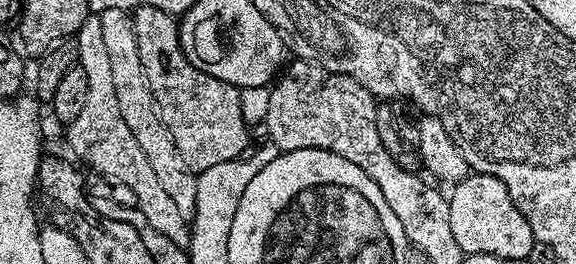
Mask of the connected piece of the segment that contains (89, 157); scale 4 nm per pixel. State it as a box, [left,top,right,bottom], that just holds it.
[66,16,190,248]

